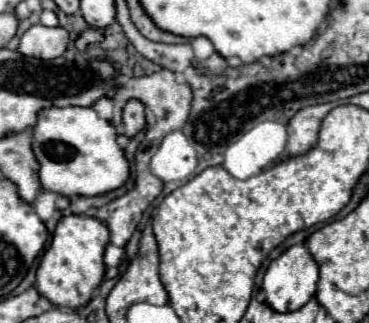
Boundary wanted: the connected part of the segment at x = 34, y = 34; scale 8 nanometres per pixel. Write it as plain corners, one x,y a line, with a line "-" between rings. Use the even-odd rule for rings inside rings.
34,24
20,38
18,52
40,60
52,60
64,54
66,44
68,44
68,32
64,28
60,26
46,28
42,24

